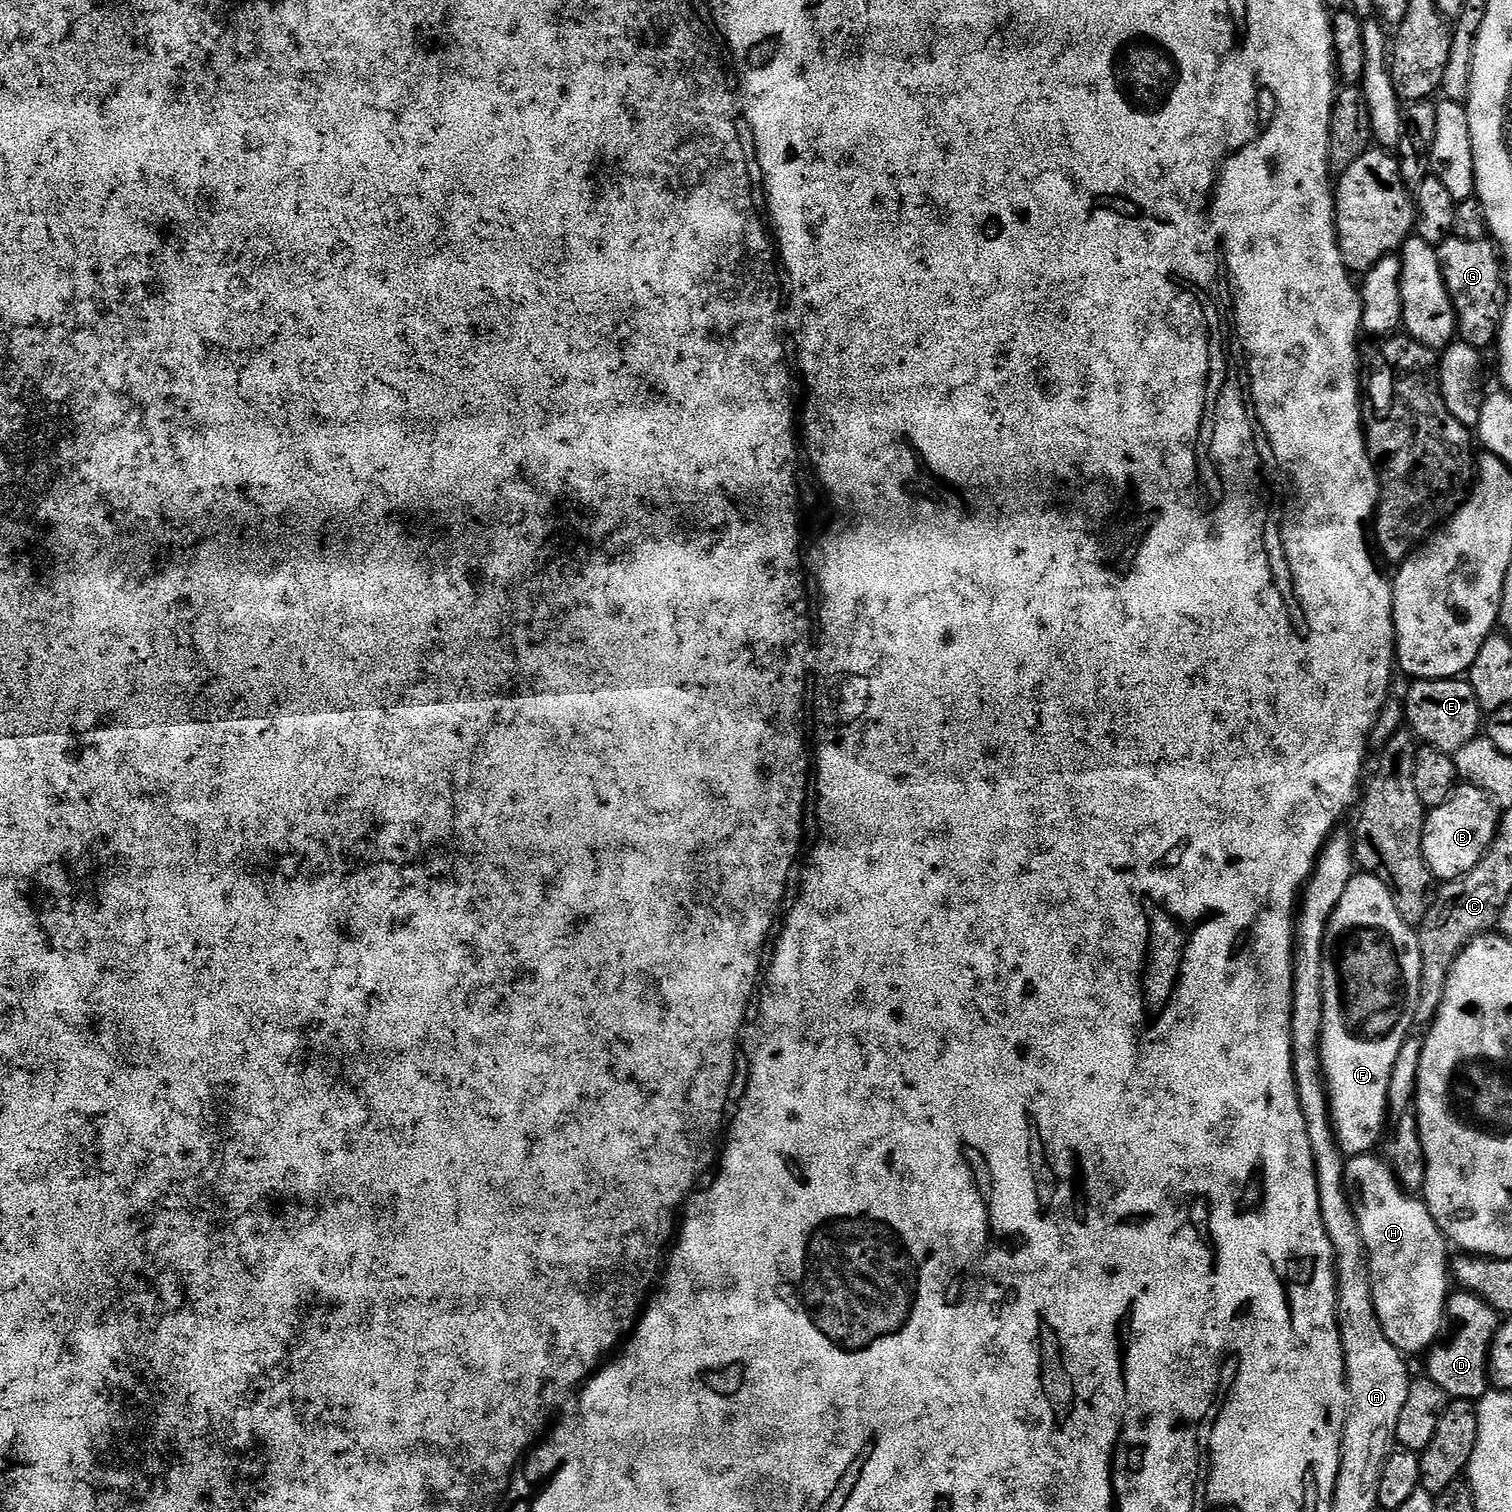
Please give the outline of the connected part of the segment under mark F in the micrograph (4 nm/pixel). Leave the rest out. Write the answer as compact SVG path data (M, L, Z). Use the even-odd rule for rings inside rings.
M1357 874L1346 886L1346 894L1342 894L1342 902L1334 910L1334 914L1328 923L1328 933L1324 939L1324 977L1322 978L1322 994L1324 995L1324 1033L1320 1039L1320 1053L1324 1059L1324 1082L1328 1086L1328 1101L1332 1107L1332 1125L1336 1131L1336 1137L1340 1142L1340 1149L1345 1157L1366 1156L1377 1151L1380 1139L1384 1136L1384 1127L1390 1124L1388 1110L1388 1091L1390 1090L1390 1074L1394 1074L1394 1062L1398 1058L1398 1050L1406 1042L1408 1033L1413 1031L1417 1023L1418 1002L1420 1001L1420 983L1422 982L1422 950L1420 949L1420 937L1413 925L1407 924L1398 914L1398 906L1394 906L1392 889L1379 875L1363 876Z

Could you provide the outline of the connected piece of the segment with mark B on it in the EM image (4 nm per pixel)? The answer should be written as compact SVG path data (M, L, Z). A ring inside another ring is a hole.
M1461 783L1449 794L1442 806L1425 815L1422 830L1422 854L1437 881L1447 882L1465 876L1478 866L1496 837L1501 813L1496 803L1472 784Z

